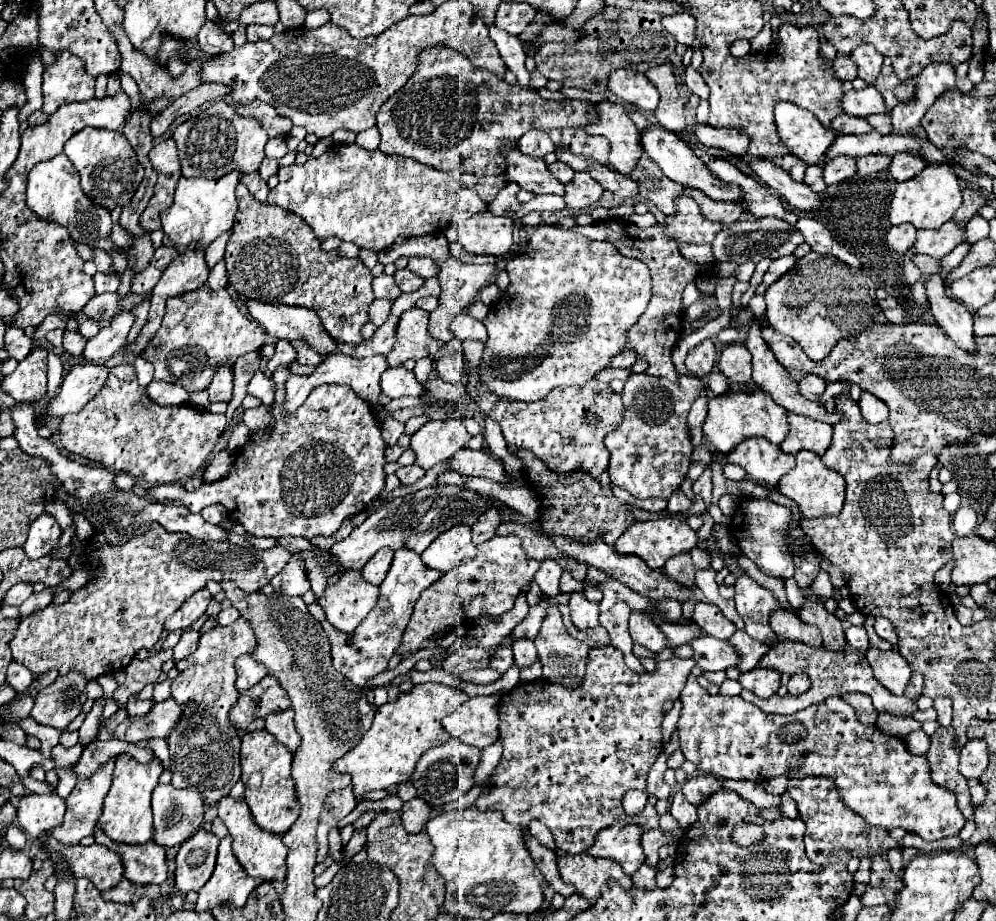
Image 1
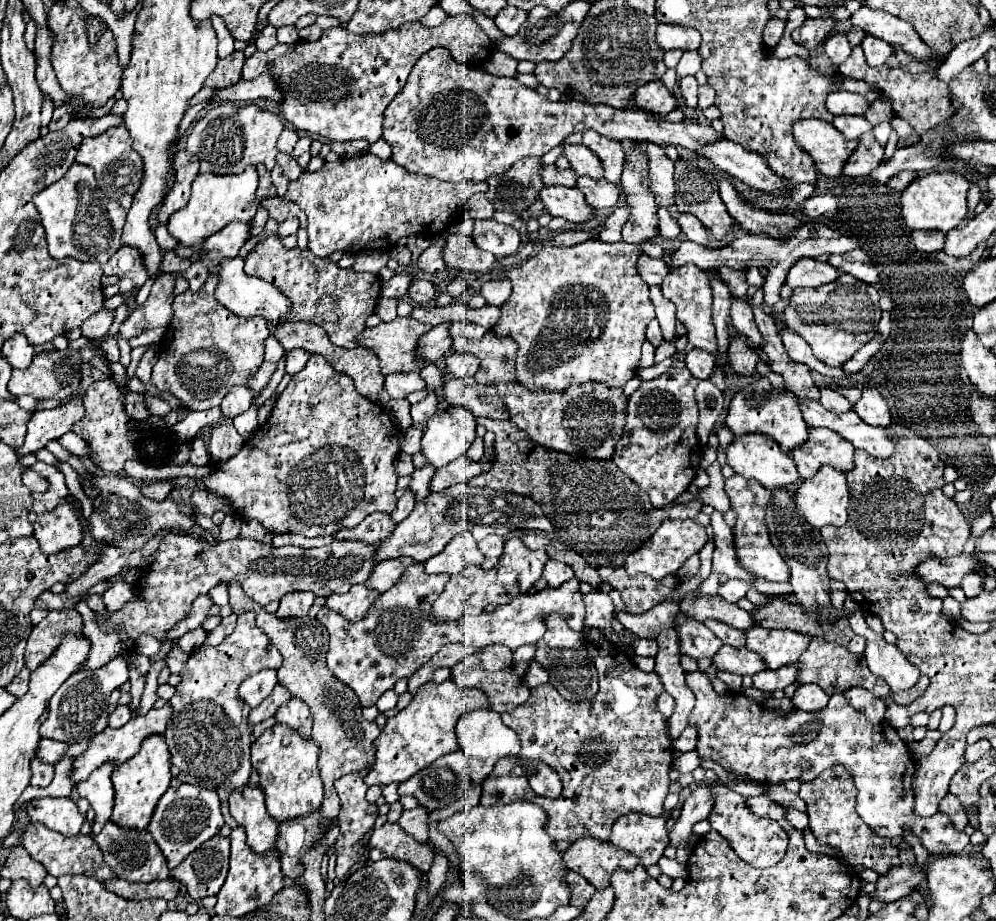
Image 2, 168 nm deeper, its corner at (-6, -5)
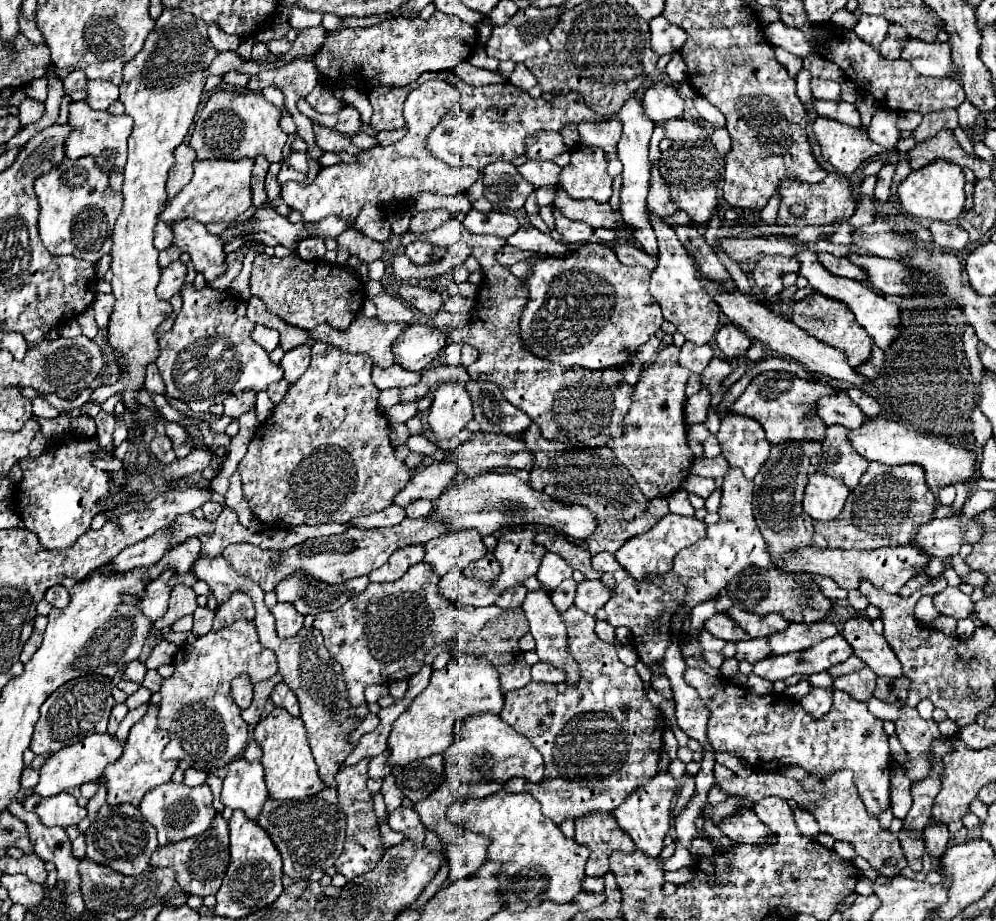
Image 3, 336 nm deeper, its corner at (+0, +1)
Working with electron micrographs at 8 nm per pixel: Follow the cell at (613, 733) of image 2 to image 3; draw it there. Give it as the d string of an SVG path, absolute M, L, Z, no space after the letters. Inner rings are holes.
M576 607L562 613L568 629L568 649L582 667L582 679L576 685L526 685L512 693L506 693L500 717L512 725L520 735L528 737L530 743L542 753L546 761L546 783L528 785L520 777L504 781L500 793L520 793L525 790L542 803L542 813L556 825L566 819L578 819L592 811L610 813L638 787L650 783L658 773L658 761L662 755L662 733L664 725L660 711L644 697L642 679L634 667L626 667L612 645L604 643L596 631L596 617L588 617Z

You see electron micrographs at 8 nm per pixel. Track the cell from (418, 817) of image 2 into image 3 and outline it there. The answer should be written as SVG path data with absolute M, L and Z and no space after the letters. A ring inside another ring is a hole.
M398 807L396 811L392 811L388 825L392 831L404 833L404 837L414 843L424 841L424 825L420 821L420 815L412 807Z

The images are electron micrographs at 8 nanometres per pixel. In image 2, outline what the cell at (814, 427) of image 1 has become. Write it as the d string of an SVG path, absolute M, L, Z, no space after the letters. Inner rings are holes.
M810 429L808 441L790 455L802 479L810 479L810 475L824 465L830 465L838 471L854 469L854 447L830 429Z

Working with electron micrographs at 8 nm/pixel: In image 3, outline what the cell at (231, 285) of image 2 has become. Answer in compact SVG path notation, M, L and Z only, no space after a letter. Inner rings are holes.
M184 219L172 227L174 243L190 253L196 271L206 277L206 283L214 283L226 273L226 251L218 235L210 235L204 225L192 219Z

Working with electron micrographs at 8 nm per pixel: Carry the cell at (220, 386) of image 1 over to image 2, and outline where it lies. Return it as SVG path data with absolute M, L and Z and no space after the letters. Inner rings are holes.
M238 385L238 387L232 387L232 391L224 397L220 409L222 409L224 417L234 419L234 417L238 417L240 413L248 411L250 405L252 405L252 401L254 401L254 393L252 393L248 387L240 387L240 385Z

